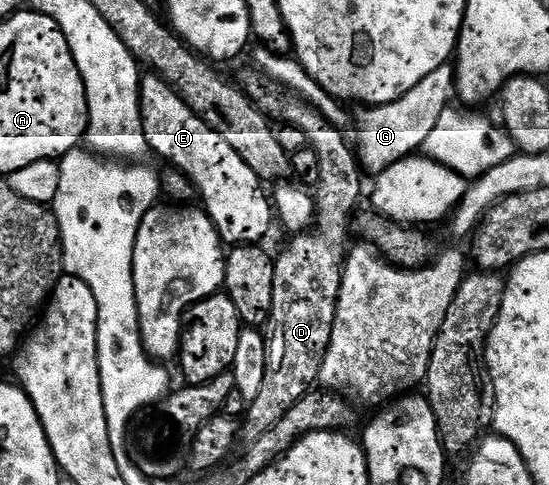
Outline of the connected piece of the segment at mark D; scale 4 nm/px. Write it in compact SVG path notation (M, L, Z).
M252 69L243 77L241 82L242 90L252 99L259 110L272 120L280 119L280 124L296 127L305 133L310 150L317 153L317 161L321 161L321 177L319 186L313 195L315 204L315 221L313 226L294 236L295 239L280 255L274 256L275 268L273 269L273 309L265 324L265 338L267 340L267 356L265 357L265 382L261 384L261 390L257 397L249 400L247 414L241 423L242 438L247 441L254 441L261 437L269 429L301 401L308 391L316 386L319 378L319 370L323 364L325 353L329 349L329 341L333 337L333 321L337 313L337 301L339 300L339 290L343 280L343 264L347 258L349 242L347 243L347 225L356 214L355 206L359 203L359 198L364 198L365 187L359 180L361 168L358 163L353 147L347 144L344 132L333 126L320 111L311 106L310 103L299 98L293 91L288 91L286 87L275 84L266 75L258 70Z

